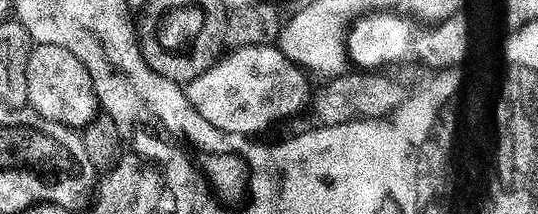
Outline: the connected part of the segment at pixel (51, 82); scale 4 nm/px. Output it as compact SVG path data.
M36 44L26 62L27 107L50 122L58 122L73 130L82 130L98 116L96 96L86 70L74 54L60 46Z

